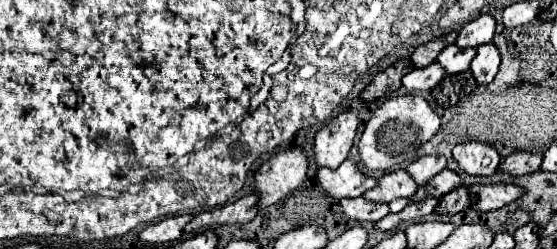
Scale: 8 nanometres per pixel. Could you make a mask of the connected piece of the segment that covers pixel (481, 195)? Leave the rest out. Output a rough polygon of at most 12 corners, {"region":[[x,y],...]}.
{"region":[[512,183],[474,185],[472,209],[492,211],[522,197]]}

